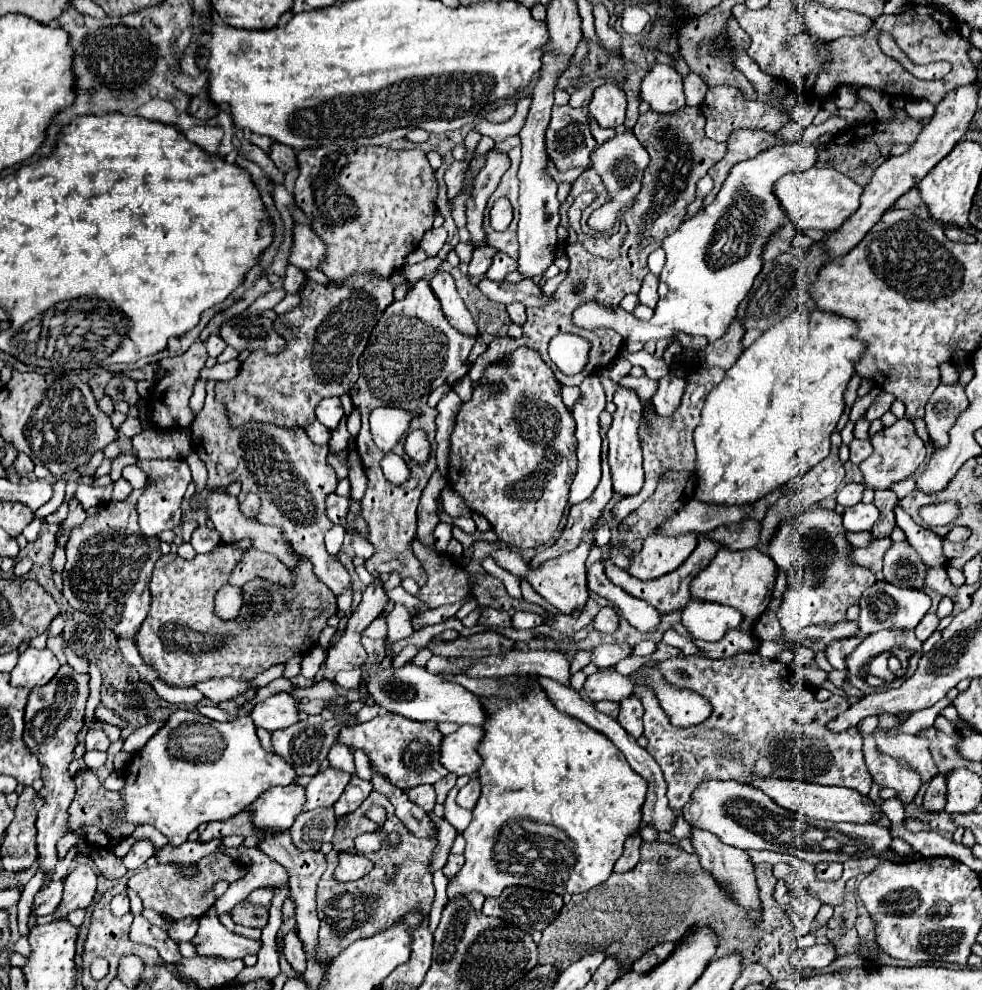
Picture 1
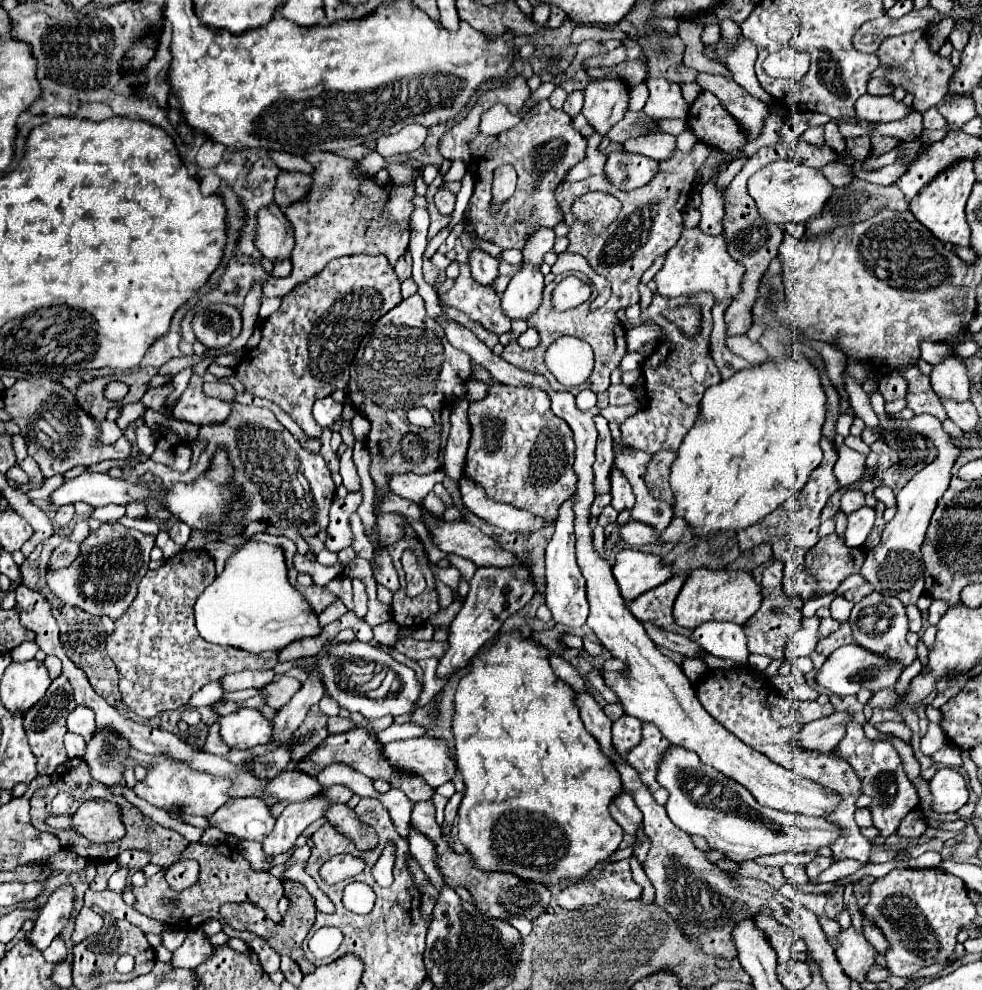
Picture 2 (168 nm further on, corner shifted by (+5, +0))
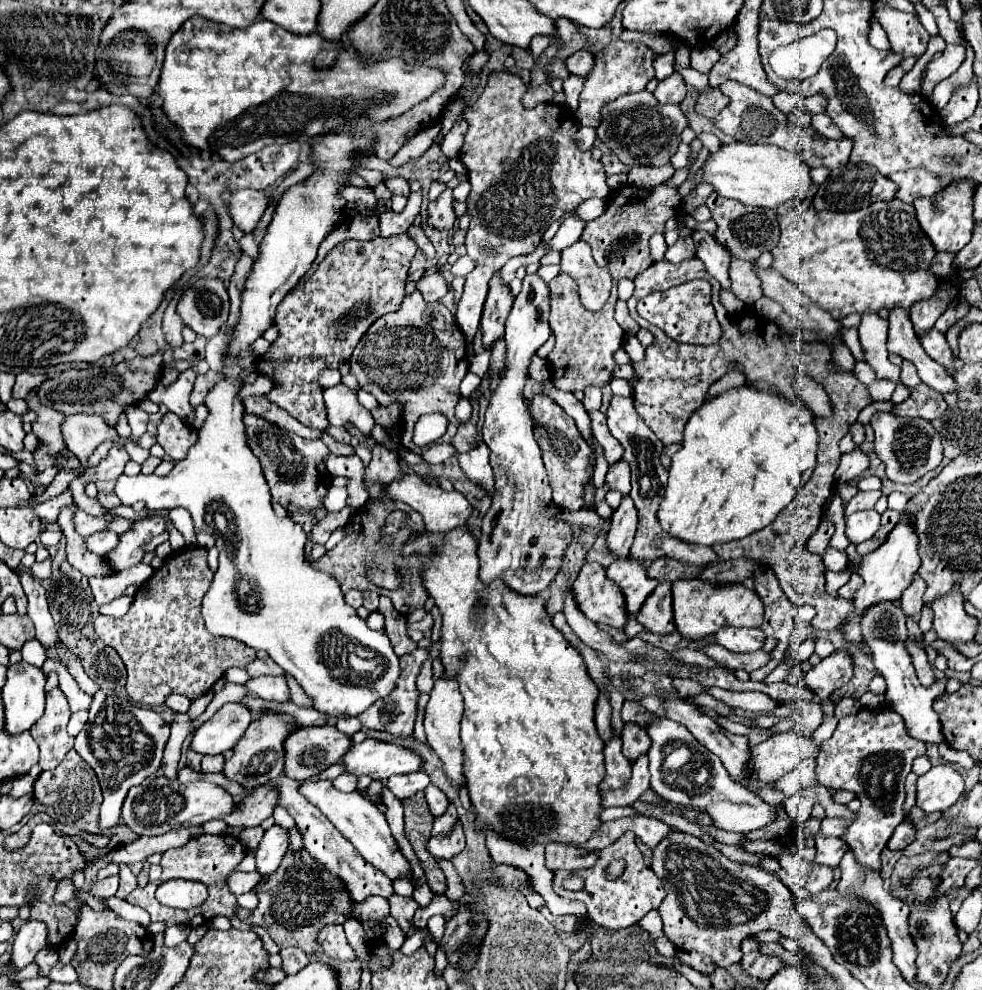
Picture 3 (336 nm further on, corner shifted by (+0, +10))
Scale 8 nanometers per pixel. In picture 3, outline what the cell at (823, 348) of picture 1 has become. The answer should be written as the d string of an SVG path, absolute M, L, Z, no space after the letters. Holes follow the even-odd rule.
M749 384L707 400L689 418L683 432L683 448L671 458L669 484L657 514L661 526L683 542L713 546L749 536L771 524L815 470L817 430L813 420L811 408L805 408L799 400L781 398Z

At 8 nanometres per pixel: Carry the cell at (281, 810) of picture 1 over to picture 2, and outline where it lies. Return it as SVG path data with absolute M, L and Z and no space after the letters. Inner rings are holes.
M236 798L228 800L214 814L206 816L208 824L232 834L242 840L262 842L268 832L272 832L276 818L270 814L270 808L256 798Z

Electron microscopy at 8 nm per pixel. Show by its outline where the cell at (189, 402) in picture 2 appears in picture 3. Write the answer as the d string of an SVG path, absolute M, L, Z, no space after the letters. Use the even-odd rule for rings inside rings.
M253 372L253 376L249 376L247 382L241 388L241 398L247 398L247 396L263 396L269 390L271 390L271 380L265 378L265 376L261 376L261 374L257 376L257 372Z

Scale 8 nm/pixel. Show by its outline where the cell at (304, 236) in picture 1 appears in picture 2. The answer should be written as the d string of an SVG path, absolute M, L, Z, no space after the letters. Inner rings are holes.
M274 202L256 212L254 244L262 252L262 256L266 256L272 262L290 258L294 232L286 216L280 212L280 208L276 208Z

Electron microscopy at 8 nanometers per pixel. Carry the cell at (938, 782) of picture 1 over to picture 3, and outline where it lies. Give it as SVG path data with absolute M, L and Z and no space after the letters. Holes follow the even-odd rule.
M903 822L903 824L899 824L899 826L895 828L895 832L893 832L893 836L889 838L887 846L889 846L891 850L905 848L905 846L909 846L909 844L915 840L915 834L917 834L915 826L913 826L911 822Z

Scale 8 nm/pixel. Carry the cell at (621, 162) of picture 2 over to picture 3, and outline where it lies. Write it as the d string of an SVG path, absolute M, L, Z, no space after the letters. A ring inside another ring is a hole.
M671 164L665 166L633 166L629 170L629 184L637 188L651 188L657 186L673 176L675 168Z

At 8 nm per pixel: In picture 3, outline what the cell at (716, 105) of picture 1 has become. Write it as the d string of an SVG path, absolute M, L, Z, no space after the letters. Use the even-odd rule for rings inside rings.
M709 88L707 92L701 92L699 94L699 100L695 104L697 114L703 116L703 118L709 118L709 120L713 120L715 114L721 108L725 108L725 96L721 94L719 88Z

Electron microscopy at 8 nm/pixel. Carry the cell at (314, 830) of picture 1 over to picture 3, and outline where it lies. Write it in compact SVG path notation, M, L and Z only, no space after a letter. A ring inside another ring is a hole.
M371 896L362 902L353 902L352 914L362 921L381 922L390 915L389 902L381 896Z

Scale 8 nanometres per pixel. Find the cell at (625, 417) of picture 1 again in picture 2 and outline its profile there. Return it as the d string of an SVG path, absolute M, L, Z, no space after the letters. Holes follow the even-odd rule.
M616 468L612 470L612 506L622 512L622 510L632 510L634 504L634 496L632 496L632 488L628 484L628 480L624 480L624 476L620 476L620 472L616 472Z

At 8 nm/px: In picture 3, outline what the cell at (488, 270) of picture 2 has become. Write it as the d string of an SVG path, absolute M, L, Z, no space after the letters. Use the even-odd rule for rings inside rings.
M495 272L489 282L489 294L487 294L487 300L483 306L483 318L481 318L485 348L491 348L491 344L503 336L505 320L509 316L511 304L513 304L511 286L505 286L505 282L501 282L501 274Z

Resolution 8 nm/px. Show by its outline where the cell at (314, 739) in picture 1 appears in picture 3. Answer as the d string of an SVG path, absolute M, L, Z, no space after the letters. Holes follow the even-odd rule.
M287 676L287 680L289 680L289 688L291 688L291 702L295 702L297 706L303 706L303 708L313 708L313 702L309 702L309 696L305 694L305 690L301 690L301 684L289 676Z

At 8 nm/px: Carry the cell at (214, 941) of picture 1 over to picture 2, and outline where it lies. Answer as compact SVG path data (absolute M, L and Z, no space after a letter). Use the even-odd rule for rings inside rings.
M196 928L196 930L188 932L184 944L172 954L170 966L194 970L194 968L198 968L198 964L208 960L208 952L212 952L212 948L214 946L206 940L206 934L202 932L202 928Z

